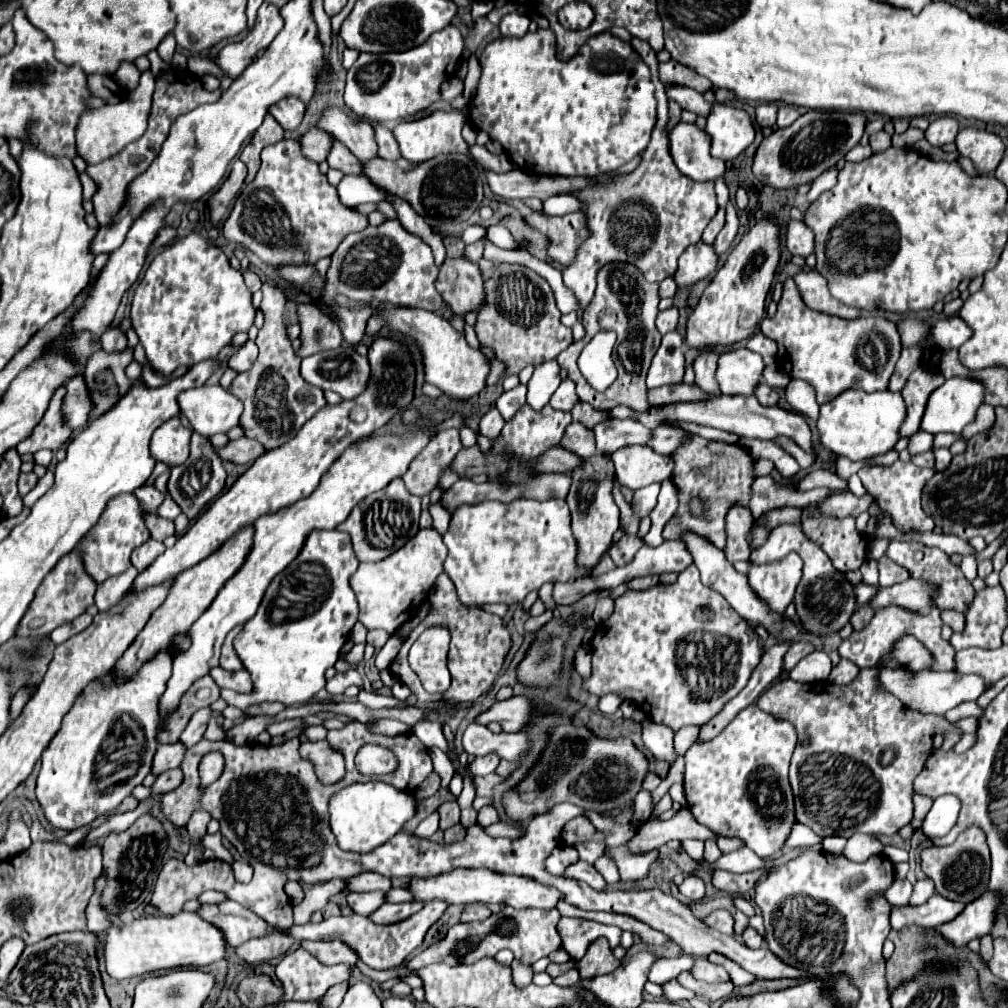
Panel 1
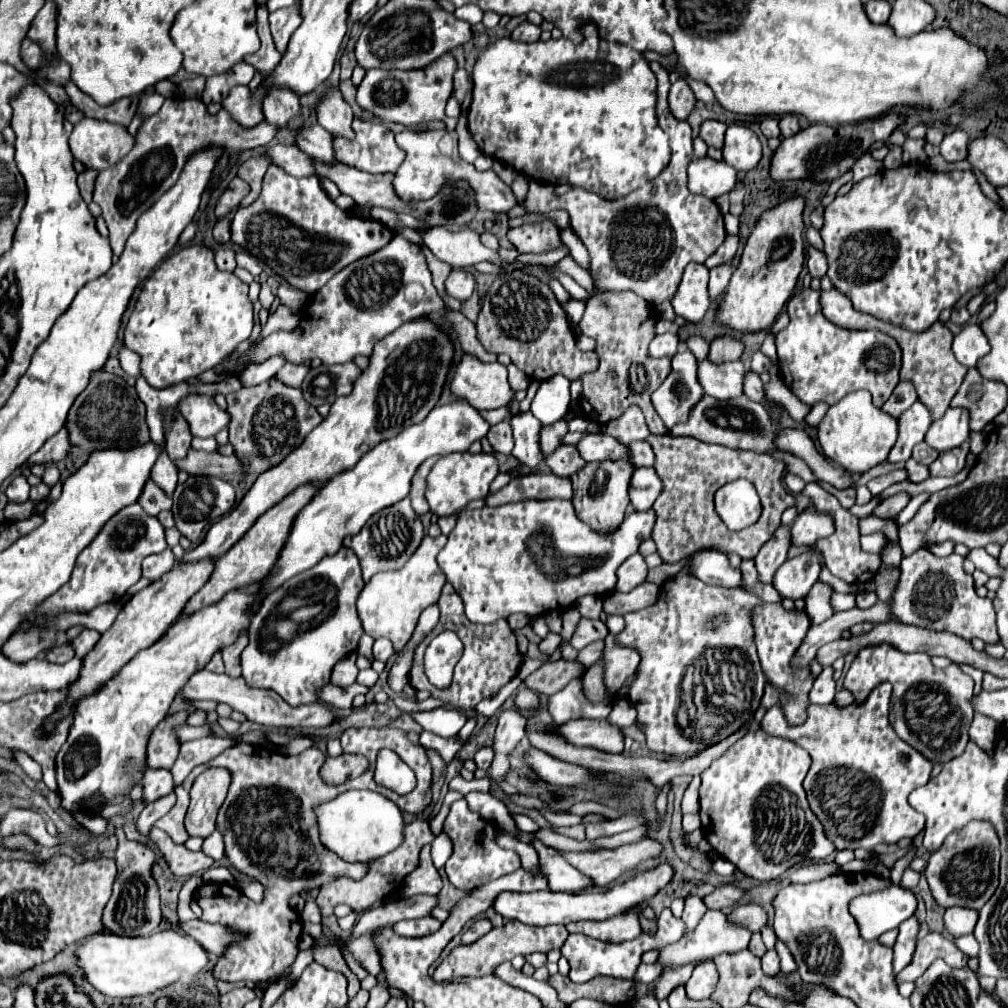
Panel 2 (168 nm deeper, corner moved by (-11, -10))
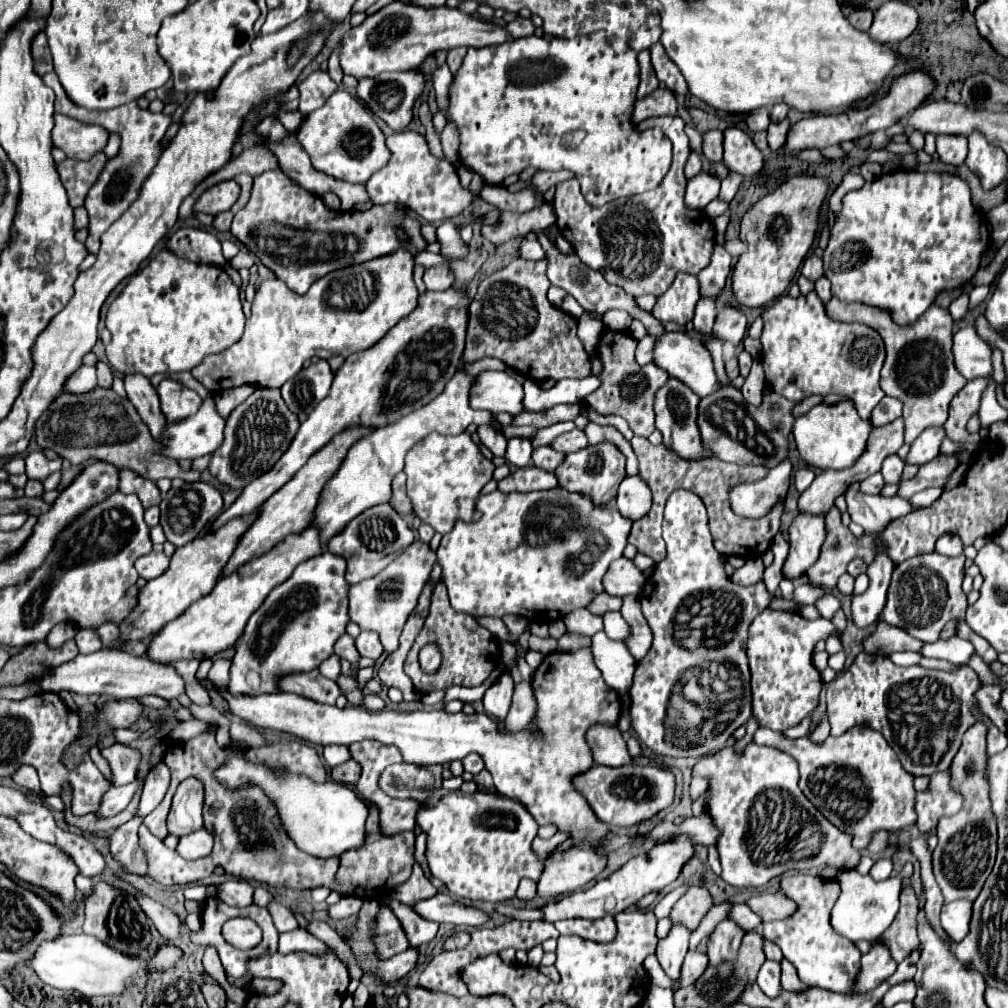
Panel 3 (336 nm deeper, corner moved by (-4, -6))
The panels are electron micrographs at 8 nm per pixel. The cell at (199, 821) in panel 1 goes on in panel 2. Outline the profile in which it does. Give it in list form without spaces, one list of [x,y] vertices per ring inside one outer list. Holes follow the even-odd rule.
[[[209,768],[205,770],[191,788],[191,806],[185,818],[189,836],[207,838],[215,830],[217,810],[221,808],[229,790],[229,770]]]

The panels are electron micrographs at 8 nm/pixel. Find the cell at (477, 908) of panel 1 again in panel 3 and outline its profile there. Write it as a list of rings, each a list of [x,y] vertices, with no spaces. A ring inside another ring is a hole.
[[[456,932],[444,942],[444,950],[458,950],[458,948],[464,948],[468,942],[470,942],[470,934]]]

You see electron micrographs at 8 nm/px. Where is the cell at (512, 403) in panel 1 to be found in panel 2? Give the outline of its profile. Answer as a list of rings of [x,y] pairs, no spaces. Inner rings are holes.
[[[515,412],[511,416],[511,428],[513,428],[513,438],[515,438],[513,456],[521,464],[529,468],[537,468],[543,460],[539,452],[539,442],[537,442],[541,422],[531,412]]]

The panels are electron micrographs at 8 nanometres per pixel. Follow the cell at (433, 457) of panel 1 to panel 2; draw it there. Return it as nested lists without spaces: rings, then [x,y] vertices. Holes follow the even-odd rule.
[[[429,458],[425,464],[421,464],[411,480],[411,494],[409,496],[411,496],[413,510],[417,510],[419,516],[429,512],[429,504],[425,502],[425,478],[429,476],[429,468],[433,468],[433,462],[437,462],[437,458]]]

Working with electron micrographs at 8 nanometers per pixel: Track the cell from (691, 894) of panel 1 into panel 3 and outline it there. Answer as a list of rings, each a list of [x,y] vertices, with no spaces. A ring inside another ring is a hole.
[[[672,926],[668,938],[658,942],[658,962],[662,966],[662,970],[668,974],[668,978],[674,982],[672,990],[676,992],[678,986],[678,974],[680,974],[680,966],[682,960],[688,952],[688,940],[690,940],[690,930],[686,930],[684,926]]]

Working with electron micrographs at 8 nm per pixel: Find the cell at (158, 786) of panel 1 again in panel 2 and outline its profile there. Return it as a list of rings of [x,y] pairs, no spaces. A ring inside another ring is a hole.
[[[171,792],[171,794],[167,794],[165,798],[159,798],[157,802],[147,804],[145,810],[139,814],[137,830],[139,830],[141,834],[147,834],[147,832],[151,830],[151,826],[153,826],[159,818],[163,818],[163,816],[175,806],[175,802],[177,802],[177,796]]]

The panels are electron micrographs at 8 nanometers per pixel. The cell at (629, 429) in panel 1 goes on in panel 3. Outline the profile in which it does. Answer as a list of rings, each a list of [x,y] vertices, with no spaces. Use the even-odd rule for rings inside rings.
[[[574,428],[572,432],[560,434],[560,436],[558,436],[550,446],[552,446],[554,450],[558,450],[558,452],[568,454],[568,452],[574,452],[574,450],[580,450],[580,448],[588,446],[588,442],[586,442],[584,432],[582,432],[580,428]]]

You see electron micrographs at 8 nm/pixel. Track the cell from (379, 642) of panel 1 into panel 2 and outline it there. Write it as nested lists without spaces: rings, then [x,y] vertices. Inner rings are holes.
[[[377,638],[377,640],[375,640],[375,644],[373,644],[373,656],[375,656],[375,660],[387,662],[393,654],[395,654],[393,644],[391,644],[387,638]]]

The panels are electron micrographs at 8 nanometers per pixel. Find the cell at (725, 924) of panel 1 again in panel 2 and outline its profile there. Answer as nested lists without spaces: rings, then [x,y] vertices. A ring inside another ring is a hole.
[[[757,904],[737,906],[737,908],[733,908],[729,918],[733,918],[733,922],[741,922],[741,926],[745,926],[751,932],[759,932],[767,922],[765,910],[761,906],[757,906]]]

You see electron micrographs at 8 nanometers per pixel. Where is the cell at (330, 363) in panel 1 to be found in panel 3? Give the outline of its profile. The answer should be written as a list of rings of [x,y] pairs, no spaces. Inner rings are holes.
[[[320,360],[316,364],[310,364],[308,368],[302,368],[294,378],[290,378],[280,388],[280,394],[286,406],[296,416],[302,416],[302,412],[304,414],[312,412],[312,408],[328,396],[332,380],[334,380],[334,374],[328,362]]]

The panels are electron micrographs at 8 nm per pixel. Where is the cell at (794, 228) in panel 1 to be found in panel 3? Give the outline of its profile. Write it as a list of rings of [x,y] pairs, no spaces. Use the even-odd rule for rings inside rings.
[[[810,254],[810,256],[804,260],[800,272],[802,272],[802,276],[810,278],[812,282],[816,282],[816,280],[822,276],[822,258],[818,258],[816,254]]]

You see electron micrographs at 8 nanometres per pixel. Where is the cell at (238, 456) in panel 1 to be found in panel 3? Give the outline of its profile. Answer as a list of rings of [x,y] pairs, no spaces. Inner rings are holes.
[[[100,386],[82,396],[56,396],[56,400],[48,406],[48,410],[42,412],[36,422],[36,442],[40,448],[50,448],[72,464],[100,460],[116,468],[130,468],[142,478],[150,478],[152,482],[160,478],[182,478],[184,482],[194,482],[200,478],[198,472],[184,472],[176,460],[154,454],[160,446],[150,436],[142,418],[138,418],[138,412],[130,404],[130,400],[122,400],[114,390],[106,390]]]

